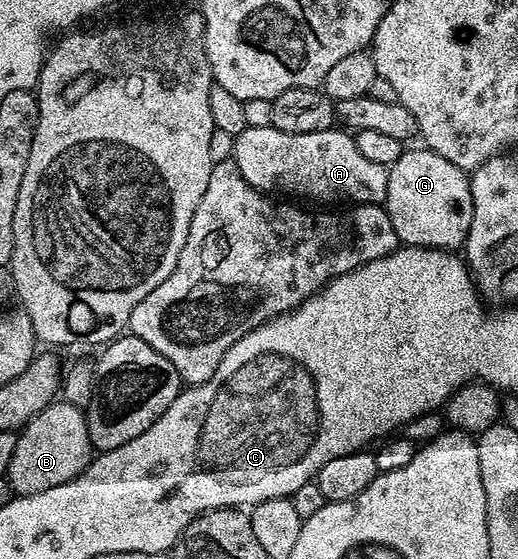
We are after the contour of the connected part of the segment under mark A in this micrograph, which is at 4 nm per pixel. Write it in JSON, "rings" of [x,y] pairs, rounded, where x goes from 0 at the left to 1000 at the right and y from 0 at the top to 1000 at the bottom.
{"rings":[[[494,225],[492,229],[475,229],[465,240],[452,245],[452,272],[448,281],[454,297],[463,304],[471,326],[479,333],[492,336],[496,343],[508,347],[531,347],[529,343],[554,343],[560,351],[593,351],[598,358],[676,358],[678,367],[685,365],[737,365],[749,347],[749,301],[747,295],[734,290],[718,290],[712,283],[703,283],[695,268],[687,263],[681,242],[658,227],[647,225],[633,233],[610,233],[610,240],[556,240],[548,233],[533,233],[521,225]]]}

